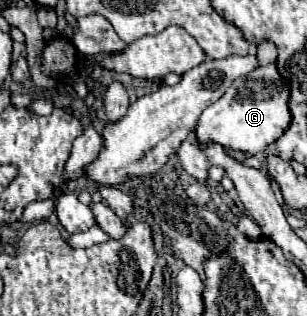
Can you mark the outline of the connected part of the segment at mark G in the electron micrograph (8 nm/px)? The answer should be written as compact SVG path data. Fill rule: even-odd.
M276 64L256 68L244 78L232 82L220 100L210 104L198 118L196 140L198 144L216 142L224 150L240 150L250 156L266 150L268 144L276 142L290 124L288 110L288 86L280 78Z

